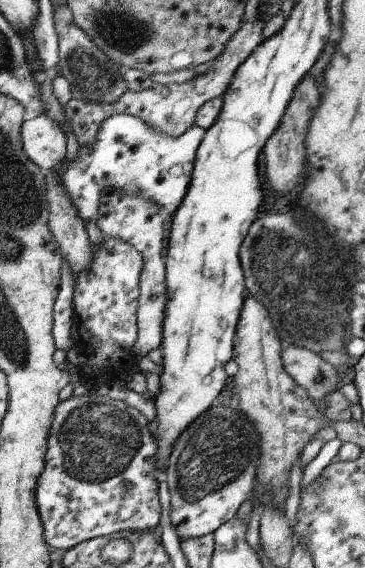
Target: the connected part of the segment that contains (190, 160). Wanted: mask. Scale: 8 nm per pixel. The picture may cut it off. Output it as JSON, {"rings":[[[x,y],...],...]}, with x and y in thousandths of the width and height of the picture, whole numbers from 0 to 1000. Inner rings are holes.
{"rings":[[[310,202],[277,220],[260,255],[219,259],[200,283],[178,280],[167,287],[167,319],[236,393],[263,389],[274,379],[288,333],[337,333],[353,343],[405,349],[441,361],[449,382],[468,382],[518,333],[540,262],[562,232],[551,222],[529,220],[496,241],[463,241],[386,208]]]}

